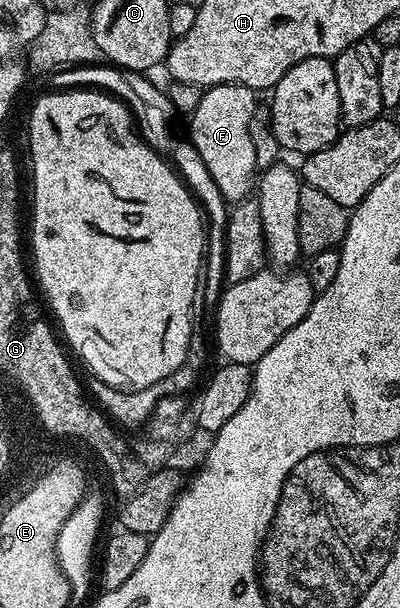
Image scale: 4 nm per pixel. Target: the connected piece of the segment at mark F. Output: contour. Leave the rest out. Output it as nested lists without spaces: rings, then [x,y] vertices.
[[[224,83],[208,88],[197,103],[193,116],[187,123],[189,140],[207,165],[212,180],[219,187],[219,193],[230,204],[250,198],[259,172],[255,161],[255,145],[251,141],[253,113],[258,110],[258,96],[250,87],[238,83]]]

